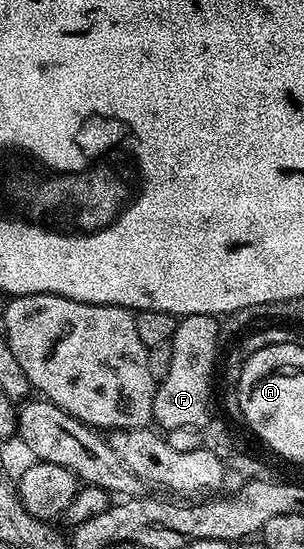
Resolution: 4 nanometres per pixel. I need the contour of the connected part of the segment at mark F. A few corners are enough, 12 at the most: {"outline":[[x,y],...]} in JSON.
{"outline":[[185,314],[159,379],[161,431],[209,422],[221,319]]}

